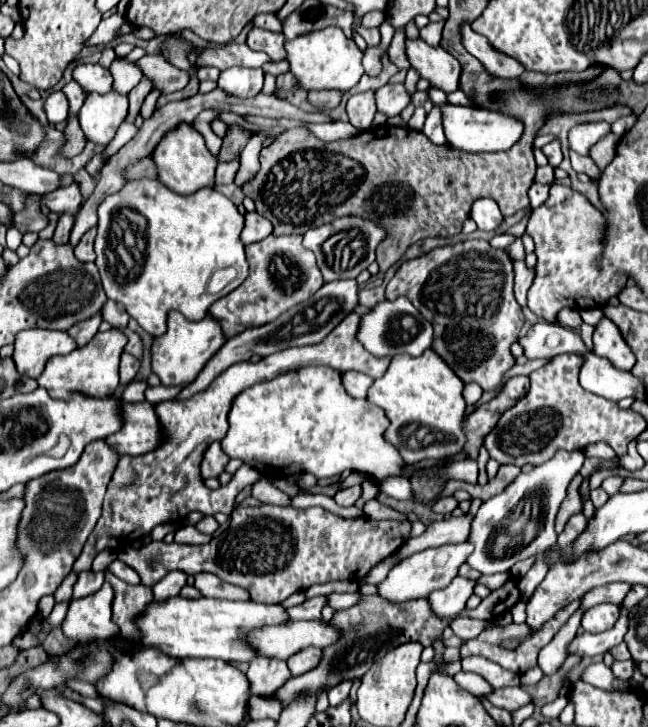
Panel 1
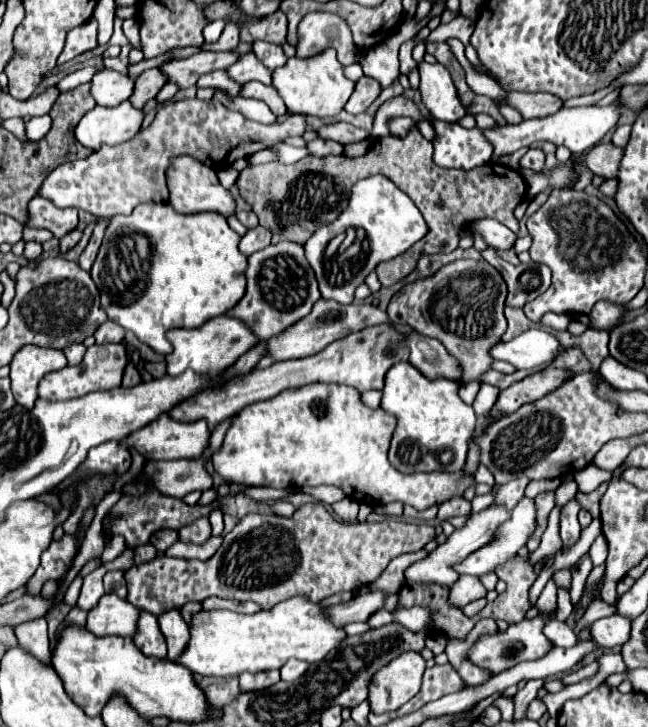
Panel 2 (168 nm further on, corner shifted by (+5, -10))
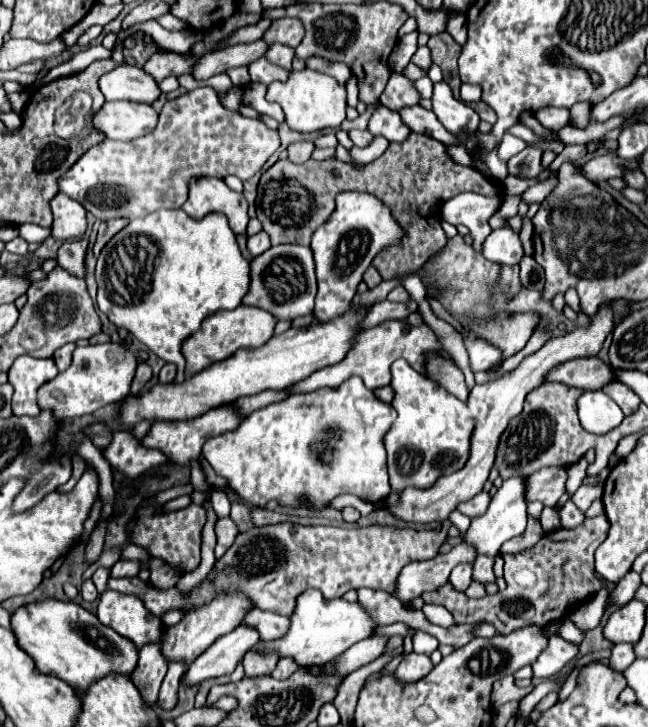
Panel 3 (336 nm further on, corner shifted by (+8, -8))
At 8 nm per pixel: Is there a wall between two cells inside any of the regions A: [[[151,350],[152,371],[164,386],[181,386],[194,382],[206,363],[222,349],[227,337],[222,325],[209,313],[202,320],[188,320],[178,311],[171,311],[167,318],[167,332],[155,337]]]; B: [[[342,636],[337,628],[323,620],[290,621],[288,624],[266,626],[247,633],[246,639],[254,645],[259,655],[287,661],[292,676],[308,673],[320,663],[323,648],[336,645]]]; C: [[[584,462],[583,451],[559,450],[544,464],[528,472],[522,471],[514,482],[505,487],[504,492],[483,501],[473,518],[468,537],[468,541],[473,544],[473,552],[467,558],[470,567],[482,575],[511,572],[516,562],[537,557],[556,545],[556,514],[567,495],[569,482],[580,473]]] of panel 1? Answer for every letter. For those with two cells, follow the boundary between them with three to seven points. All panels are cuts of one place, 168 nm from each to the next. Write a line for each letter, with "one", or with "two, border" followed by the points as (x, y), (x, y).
A: one
B: two, border (322, 649), (315, 645), (308, 645), (296, 651), (287, 661)
C: one

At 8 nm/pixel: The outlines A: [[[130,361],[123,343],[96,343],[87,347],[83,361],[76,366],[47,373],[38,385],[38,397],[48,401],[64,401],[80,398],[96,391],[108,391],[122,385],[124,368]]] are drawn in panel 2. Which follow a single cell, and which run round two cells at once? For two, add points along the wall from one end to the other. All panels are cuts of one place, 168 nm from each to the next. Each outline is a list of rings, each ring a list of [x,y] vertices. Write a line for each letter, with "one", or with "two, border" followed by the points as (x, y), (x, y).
A: one

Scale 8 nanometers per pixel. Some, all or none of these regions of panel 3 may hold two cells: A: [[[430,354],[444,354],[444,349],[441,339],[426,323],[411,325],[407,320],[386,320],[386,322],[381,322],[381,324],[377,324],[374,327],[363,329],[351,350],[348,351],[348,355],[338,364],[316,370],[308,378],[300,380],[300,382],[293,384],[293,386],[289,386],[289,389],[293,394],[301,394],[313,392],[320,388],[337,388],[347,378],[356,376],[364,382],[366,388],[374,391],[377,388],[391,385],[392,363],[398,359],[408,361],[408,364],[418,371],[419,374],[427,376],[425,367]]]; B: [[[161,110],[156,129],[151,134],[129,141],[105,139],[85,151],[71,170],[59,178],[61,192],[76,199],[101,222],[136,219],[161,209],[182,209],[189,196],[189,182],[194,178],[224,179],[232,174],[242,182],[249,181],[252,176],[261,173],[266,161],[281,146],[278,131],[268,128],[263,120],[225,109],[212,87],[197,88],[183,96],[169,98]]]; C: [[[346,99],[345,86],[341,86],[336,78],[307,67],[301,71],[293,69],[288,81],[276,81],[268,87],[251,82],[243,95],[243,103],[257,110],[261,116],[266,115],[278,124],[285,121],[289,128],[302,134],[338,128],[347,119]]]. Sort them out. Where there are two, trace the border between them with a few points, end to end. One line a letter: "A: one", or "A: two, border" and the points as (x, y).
A: one
B: one
C: two, border (267, 87), (264, 96), (270, 102), (274, 102), (280, 107), (285, 120)

